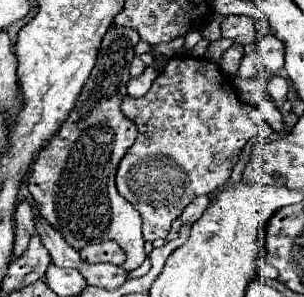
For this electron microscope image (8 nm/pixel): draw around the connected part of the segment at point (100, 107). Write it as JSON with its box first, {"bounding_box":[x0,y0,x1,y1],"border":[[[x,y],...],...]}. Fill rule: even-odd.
{"bounding_box":[28,23,146,271],"border":[[[114,23],[108,27],[96,65],[74,111],[62,123],[52,141],[40,151],[28,177],[28,191],[40,207],[40,215],[62,233],[66,243],[78,251],[84,245],[112,239],[128,255],[124,265],[126,271],[134,271],[146,259],[140,215],[118,195],[114,183],[118,163],[138,135],[136,125],[120,111],[120,103],[126,97],[126,83],[130,79],[134,45],[138,41],[140,37],[134,29],[114,27]]]}

